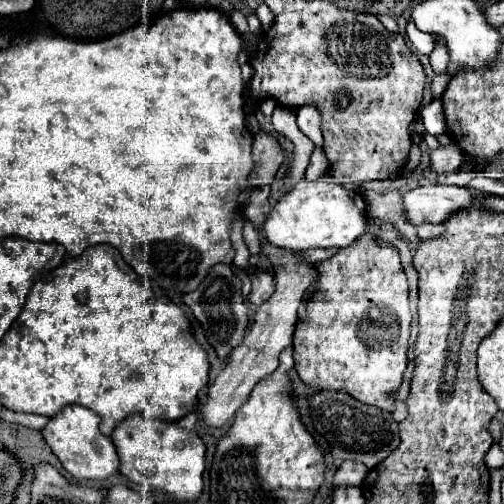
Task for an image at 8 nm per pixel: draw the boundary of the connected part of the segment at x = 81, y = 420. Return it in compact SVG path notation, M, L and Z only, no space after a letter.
M66 405L58 415L50 417L50 423L46 423L46 429L42 429L44 441L52 449L52 453L60 459L64 469L76 477L82 479L106 479L112 475L112 471L118 471L118 455L114 445L108 437L104 437L98 429L98 415L82 405Z

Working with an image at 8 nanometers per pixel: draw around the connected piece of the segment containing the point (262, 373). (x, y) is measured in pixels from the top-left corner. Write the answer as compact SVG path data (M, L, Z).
M264 235L260 237L260 245L262 245L262 253L270 259L274 267L276 289L274 289L274 295L264 305L258 307L256 321L246 331L242 345L232 351L232 355L228 357L228 365L220 371L214 385L208 389L208 397L202 403L202 413L204 413L206 423L212 427L222 427L228 419L232 419L236 409L240 409L246 403L254 385L262 377L268 377L278 369L280 351L292 345L292 335L294 335L294 327L298 319L298 307L304 299L304 293L318 279L316 267L308 263L300 253L274 247L272 243L266 243Z

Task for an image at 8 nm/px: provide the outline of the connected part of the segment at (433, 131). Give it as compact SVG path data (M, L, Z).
M436 97L432 99L428 105L424 105L420 109L424 127L430 135L442 135L446 131L446 123L444 123L444 107L442 107L442 99Z

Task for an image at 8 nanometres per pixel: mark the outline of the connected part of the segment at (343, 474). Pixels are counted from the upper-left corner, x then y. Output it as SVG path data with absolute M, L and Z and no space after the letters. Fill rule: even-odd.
M346 461L340 465L340 469L336 471L336 477L334 477L334 485L360 485L366 477L368 469L364 465L358 465L358 463L352 463L352 461Z

